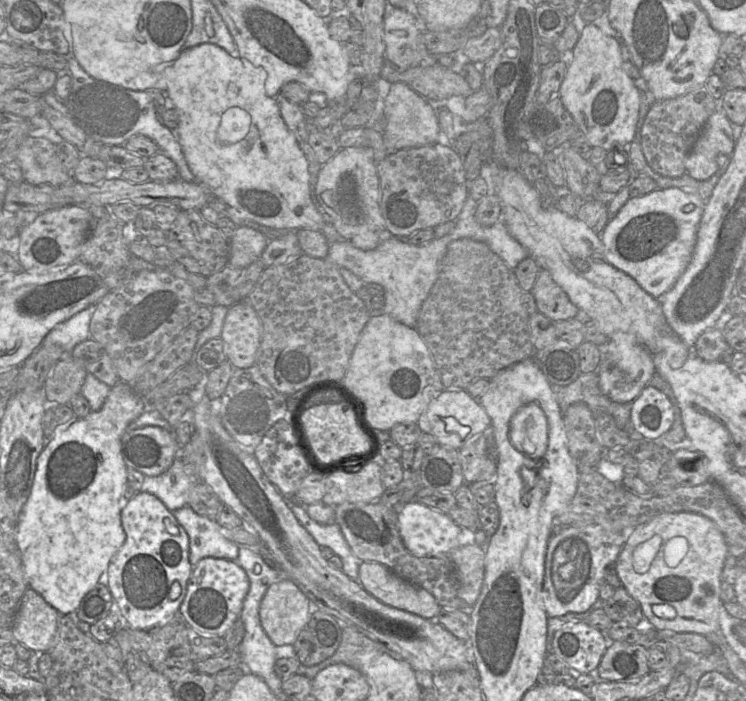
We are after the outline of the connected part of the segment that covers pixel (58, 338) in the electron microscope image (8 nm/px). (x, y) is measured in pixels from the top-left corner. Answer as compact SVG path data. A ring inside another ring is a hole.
M90 306L57 325L46 335L42 344L58 345L70 354L77 344L91 338L89 326L94 307Z

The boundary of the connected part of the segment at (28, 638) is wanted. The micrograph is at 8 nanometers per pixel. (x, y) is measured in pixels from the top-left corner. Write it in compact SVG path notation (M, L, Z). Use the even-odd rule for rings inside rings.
M28 587L11 627L14 639L30 650L47 652L56 634L59 615L39 593Z

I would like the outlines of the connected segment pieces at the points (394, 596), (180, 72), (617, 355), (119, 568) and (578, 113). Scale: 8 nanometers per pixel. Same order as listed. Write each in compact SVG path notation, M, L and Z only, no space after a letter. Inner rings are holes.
M362 561L358 571L358 582L372 596L385 605L416 614L427 620L435 620L442 608L432 594L416 586L377 562Z
M204 43L192 47L190 49L183 49L178 56L178 58L173 62L167 62L159 64L156 67L156 72L163 73L166 78L166 92L173 101L175 108L179 116L179 124L175 133L182 151L184 153L186 162L197 178L198 182L206 186L214 197L222 200L228 206L232 207L239 214L241 219L246 219L255 222L259 225L266 226L269 228L287 230L287 231L297 231L310 229L314 231L321 231L324 227L325 217L324 213L321 213L315 204L313 203L310 196L310 175L309 175L309 165L300 149L299 143L296 140L294 134L289 130L285 121L283 120L278 102L276 98L272 98L266 94L265 82L267 79L267 72L262 67L255 67L248 60L241 57L232 57L223 48L209 43ZM232 107L238 107L247 111L251 116L251 126L247 136L242 140L234 144L222 144L217 138L217 130L219 128L221 117L223 113Z
M618 332L607 341L607 352L601 354L599 388L605 396L617 403L632 403L656 374L651 353L630 333Z
M139 491L122 508L121 523L126 540L109 563L108 587L128 626L149 630L180 615L179 608L193 569L189 561L189 536L164 503L147 492ZM165 519L178 528L177 535L167 531Z
M587 23L573 48L573 61L559 89L559 97L592 147L608 151L629 146L633 141L640 109L640 93L624 70L624 62L617 39L607 36L594 23Z

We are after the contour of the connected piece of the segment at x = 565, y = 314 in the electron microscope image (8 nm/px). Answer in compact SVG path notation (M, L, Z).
M540 269L531 293L535 298L537 311L552 322L574 319L580 311L545 269Z

